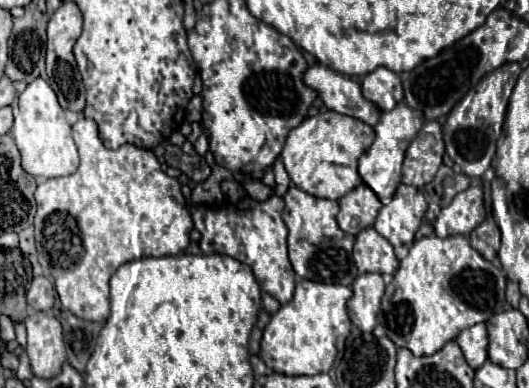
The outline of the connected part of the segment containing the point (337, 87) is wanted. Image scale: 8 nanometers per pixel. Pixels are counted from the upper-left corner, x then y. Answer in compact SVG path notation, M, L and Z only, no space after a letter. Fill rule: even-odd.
M311 65L303 73L303 83L319 93L327 109L341 115L349 115L375 127L379 121L379 109L361 95L361 85L351 77L345 77L325 65Z

